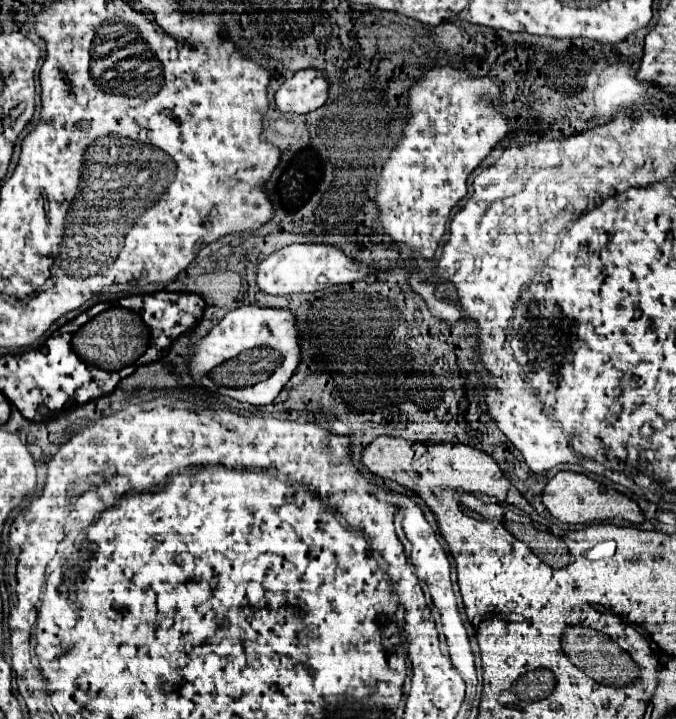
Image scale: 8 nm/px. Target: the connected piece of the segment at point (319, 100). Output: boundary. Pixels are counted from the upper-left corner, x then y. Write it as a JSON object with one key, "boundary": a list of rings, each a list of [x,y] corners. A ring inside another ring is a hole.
{"boundary":[[[302,69],[276,91],[276,105],[284,113],[310,113],[328,99],[328,77],[320,69]]]}

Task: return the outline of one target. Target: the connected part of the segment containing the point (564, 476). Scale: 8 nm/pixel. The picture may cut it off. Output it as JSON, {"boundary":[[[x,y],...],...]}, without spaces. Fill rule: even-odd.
{"boundary":[[[558,471],[546,483],[544,493],[542,493],[542,503],[554,519],[558,519],[560,523],[570,523],[570,525],[588,523],[588,521],[608,521],[614,517],[622,517],[630,523],[644,521],[636,501],[632,501],[630,497],[626,497],[614,489],[604,489],[602,485],[598,485],[598,481],[594,481],[582,473],[574,473],[574,471]]]}

